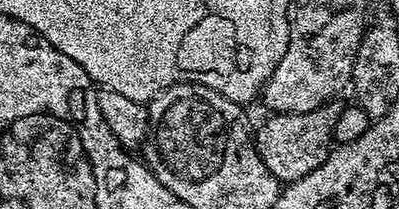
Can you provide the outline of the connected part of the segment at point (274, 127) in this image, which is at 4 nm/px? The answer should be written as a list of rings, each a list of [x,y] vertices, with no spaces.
[[[334,100],[311,112],[270,113],[269,119],[261,127],[256,127],[257,154],[263,160],[265,167],[276,176],[278,182],[282,184],[297,182],[323,165],[331,149],[335,120],[339,120],[341,107],[342,103]]]

